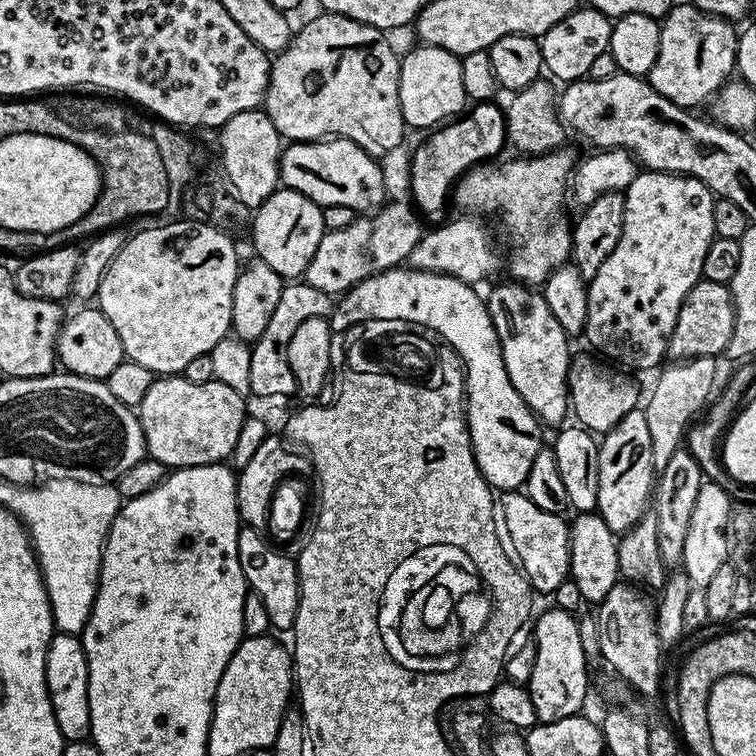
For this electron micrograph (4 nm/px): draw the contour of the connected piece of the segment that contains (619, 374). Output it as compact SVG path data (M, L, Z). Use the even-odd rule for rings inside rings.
M592 356L571 357L568 366L568 395L574 401L574 416L576 412L580 419L577 421L589 432L603 434L618 426L626 414L637 411L642 392L640 396L639 386L628 377L631 375L627 371L617 370L611 363Z

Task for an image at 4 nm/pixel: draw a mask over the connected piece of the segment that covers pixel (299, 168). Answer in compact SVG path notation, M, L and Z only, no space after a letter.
M325 138L289 143L280 153L280 184L293 188L321 208L346 206L357 214L368 214L385 203L381 161L349 140Z

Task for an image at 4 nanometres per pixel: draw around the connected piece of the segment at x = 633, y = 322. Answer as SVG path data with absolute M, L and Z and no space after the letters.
M644 170L636 175L634 182L630 182L630 186L624 192L624 205L626 206L626 222L622 222L622 238L618 238L618 246L614 246L614 254L610 254L610 258L606 258L606 262L602 262L598 274L594 274L594 278L588 281L588 317L584 327L584 336L597 348L595 351L605 361L611 362L621 369L652 368L660 359L668 356L668 339L674 330L674 322L678 322L678 310L682 310L682 302L686 298L686 294L690 294L690 290L703 277L702 262L706 258L706 250L710 250L716 236L714 230L716 200L714 193L701 180L696 180L693 176L675 176L672 172Z

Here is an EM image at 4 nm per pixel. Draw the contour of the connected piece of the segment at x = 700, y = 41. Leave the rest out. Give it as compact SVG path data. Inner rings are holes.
M690 2L679 4L669 8L667 16L663 17L658 38L658 58L654 58L654 66L648 72L646 79L654 91L662 94L662 98L674 102L679 108L696 110L699 104L704 104L707 100L709 103L733 75L738 32L721 16L711 16Z

